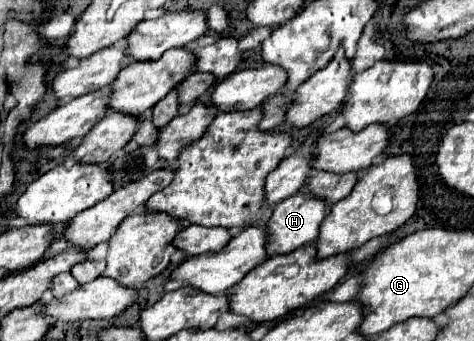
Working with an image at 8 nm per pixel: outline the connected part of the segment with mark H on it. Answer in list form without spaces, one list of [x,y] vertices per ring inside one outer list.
[[[297,192],[291,198],[285,198],[283,202],[279,202],[273,208],[273,216],[267,220],[265,224],[265,232],[267,232],[267,242],[265,242],[265,250],[267,256],[275,256],[275,254],[289,254],[297,248],[301,248],[303,244],[309,244],[311,240],[317,238],[319,226],[325,218],[325,208],[327,204],[323,200],[317,200],[315,196]]]

